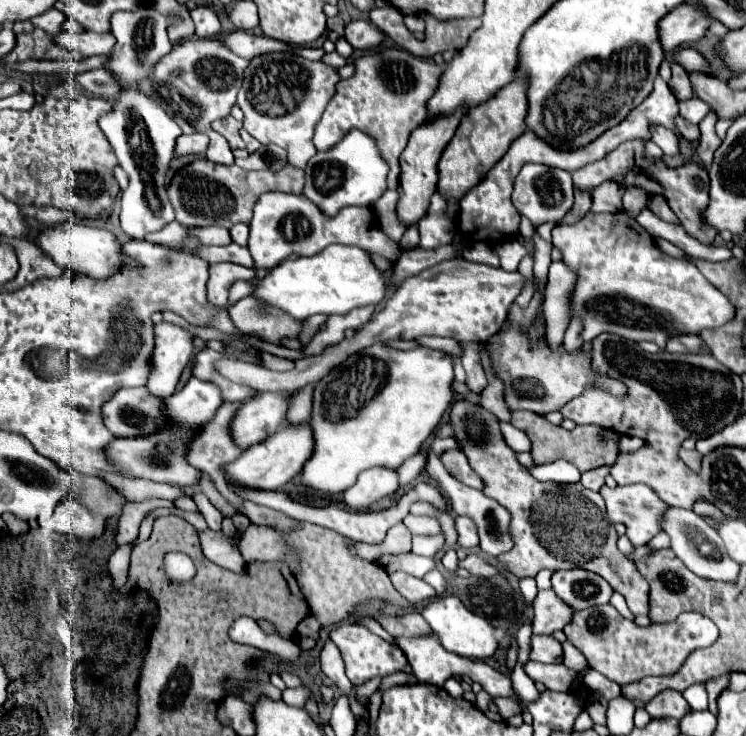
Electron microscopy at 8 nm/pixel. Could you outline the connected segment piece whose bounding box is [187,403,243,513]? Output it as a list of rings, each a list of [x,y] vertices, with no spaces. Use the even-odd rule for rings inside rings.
[[[239,403],[219,407],[217,417],[189,445],[187,461],[195,469],[201,469],[203,473],[207,473],[213,479],[213,485],[217,487],[217,491],[241,513],[243,499],[239,499],[237,495],[233,495],[227,489],[223,475],[221,475],[221,465],[229,463],[241,455],[241,449],[237,449],[237,445],[233,445],[229,431],[227,431],[227,425],[229,425],[233,413],[237,411],[237,407],[239,407]]]

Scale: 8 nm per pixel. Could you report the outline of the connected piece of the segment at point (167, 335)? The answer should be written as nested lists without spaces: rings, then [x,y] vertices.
[[[159,323],[153,329],[155,349],[149,359],[149,391],[155,397],[167,397],[175,391],[181,371],[193,355],[191,335],[169,323]]]

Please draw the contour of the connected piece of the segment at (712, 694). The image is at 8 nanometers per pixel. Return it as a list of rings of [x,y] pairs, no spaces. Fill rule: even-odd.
[[[722,675],[718,678],[712,679],[706,683],[706,691],[708,694],[708,709],[713,714],[717,715],[717,698],[719,697],[721,691],[727,688],[729,684],[729,675]]]

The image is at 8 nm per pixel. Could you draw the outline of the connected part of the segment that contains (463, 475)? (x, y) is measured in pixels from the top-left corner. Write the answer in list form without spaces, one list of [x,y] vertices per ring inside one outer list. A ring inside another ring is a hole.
[[[449,449],[441,455],[441,461],[445,465],[445,469],[461,483],[473,487],[473,489],[481,489],[481,479],[477,477],[477,473],[473,473],[473,469],[467,463],[467,457],[457,451],[457,449]]]

